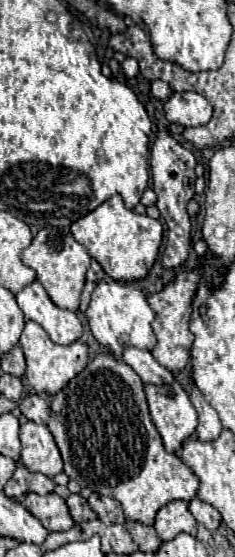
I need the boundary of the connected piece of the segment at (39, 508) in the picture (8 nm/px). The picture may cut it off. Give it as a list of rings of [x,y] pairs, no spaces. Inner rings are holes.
[[[30,492],[30,494],[26,494],[26,500],[22,504],[50,532],[64,532],[64,530],[70,530],[74,526],[74,520],[68,512],[66,500],[60,498],[56,492],[50,492],[46,496]]]

